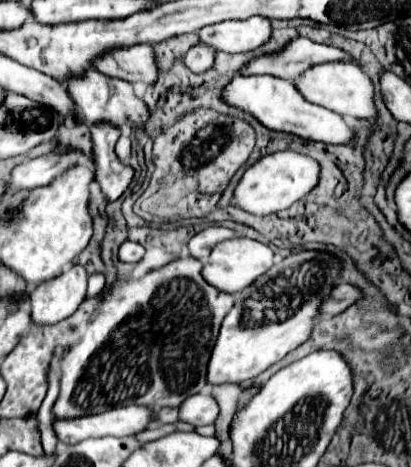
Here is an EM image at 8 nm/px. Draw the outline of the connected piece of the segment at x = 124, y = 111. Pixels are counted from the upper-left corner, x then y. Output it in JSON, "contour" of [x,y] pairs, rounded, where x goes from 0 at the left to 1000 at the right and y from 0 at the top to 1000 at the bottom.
{"contour":[[[219,148],[219,156],[209,156],[209,165],[200,165],[200,169],[170,173],[165,199],[185,216],[190,238],[219,263],[253,263],[258,259],[258,263],[273,263],[277,272],[297,272],[302,259],[316,259],[321,272],[350,276],[355,263],[365,259],[365,246],[370,246],[360,225],[341,208],[326,203],[326,191],[316,178],[287,173],[277,165],[258,165],[234,148]]]}

